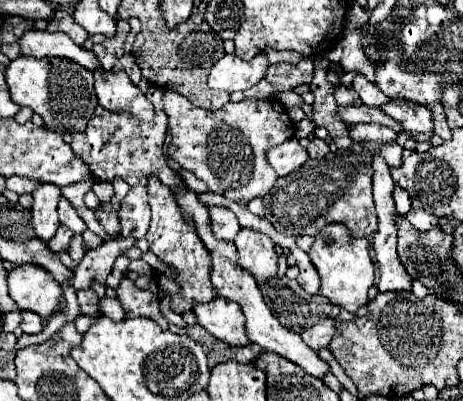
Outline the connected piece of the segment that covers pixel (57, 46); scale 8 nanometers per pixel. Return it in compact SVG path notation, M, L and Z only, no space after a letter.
M27 30L21 40L21 54L33 56L33 58L45 58L45 56L57 56L67 58L71 62L77 62L79 66L87 70L99 70L99 62L91 50L85 46L75 44L67 34L63 32L41 32L41 30Z

